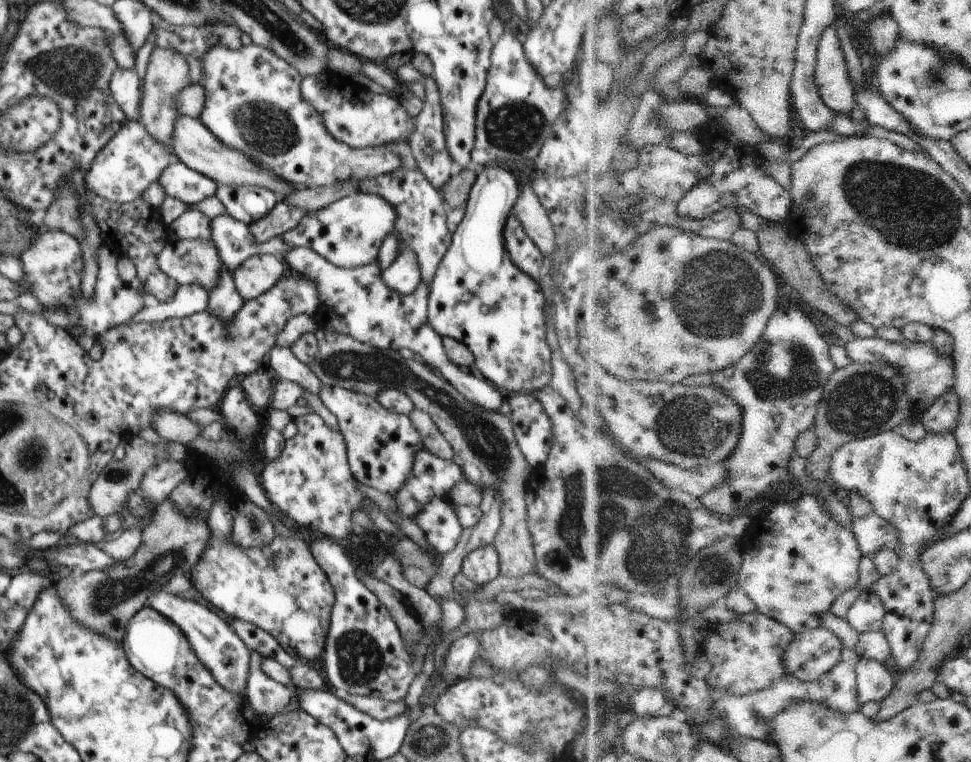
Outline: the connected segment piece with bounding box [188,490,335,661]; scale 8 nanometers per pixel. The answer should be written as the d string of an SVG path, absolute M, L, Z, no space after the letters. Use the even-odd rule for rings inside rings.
M215 490L215 504L207 520L210 538L198 562L188 574L192 586L197 588L212 606L216 606L218 610L222 609L224 614L254 623L258 628L266 631L290 656L306 661L322 658L325 654L335 592L326 573L314 560L308 542L303 541L301 534L295 538L283 538L276 532L268 548L266 545L251 549L239 547L228 537L233 530L231 510L224 492Z

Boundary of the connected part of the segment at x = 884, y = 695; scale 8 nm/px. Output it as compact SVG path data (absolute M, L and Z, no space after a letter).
M862 659L858 665L858 690L862 708L872 701L883 703L897 687L892 672L882 663L876 659Z

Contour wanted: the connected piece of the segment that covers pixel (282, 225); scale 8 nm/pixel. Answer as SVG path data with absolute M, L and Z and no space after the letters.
M284 200L279 202L266 216L249 225L251 237L257 243L269 241L293 228L302 220L306 213L303 210L287 205Z

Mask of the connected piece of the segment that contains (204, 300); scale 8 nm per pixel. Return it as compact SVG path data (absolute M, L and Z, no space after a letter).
M180 285L172 300L159 303L157 306L145 306L136 316L133 316L130 323L151 323L192 316L209 308L208 299L209 292L200 285Z

